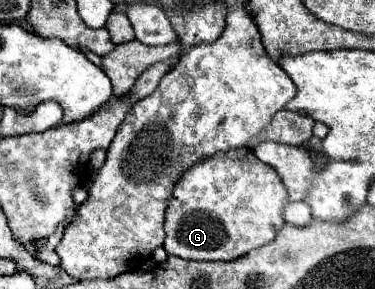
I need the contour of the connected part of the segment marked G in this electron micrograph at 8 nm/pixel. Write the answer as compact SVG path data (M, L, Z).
M230 149L196 163L176 183L166 209L166 241L168 255L176 255L188 261L234 261L248 251L270 243L284 225L284 207L290 203L288 191L280 181L280 175L264 165L252 149Z

